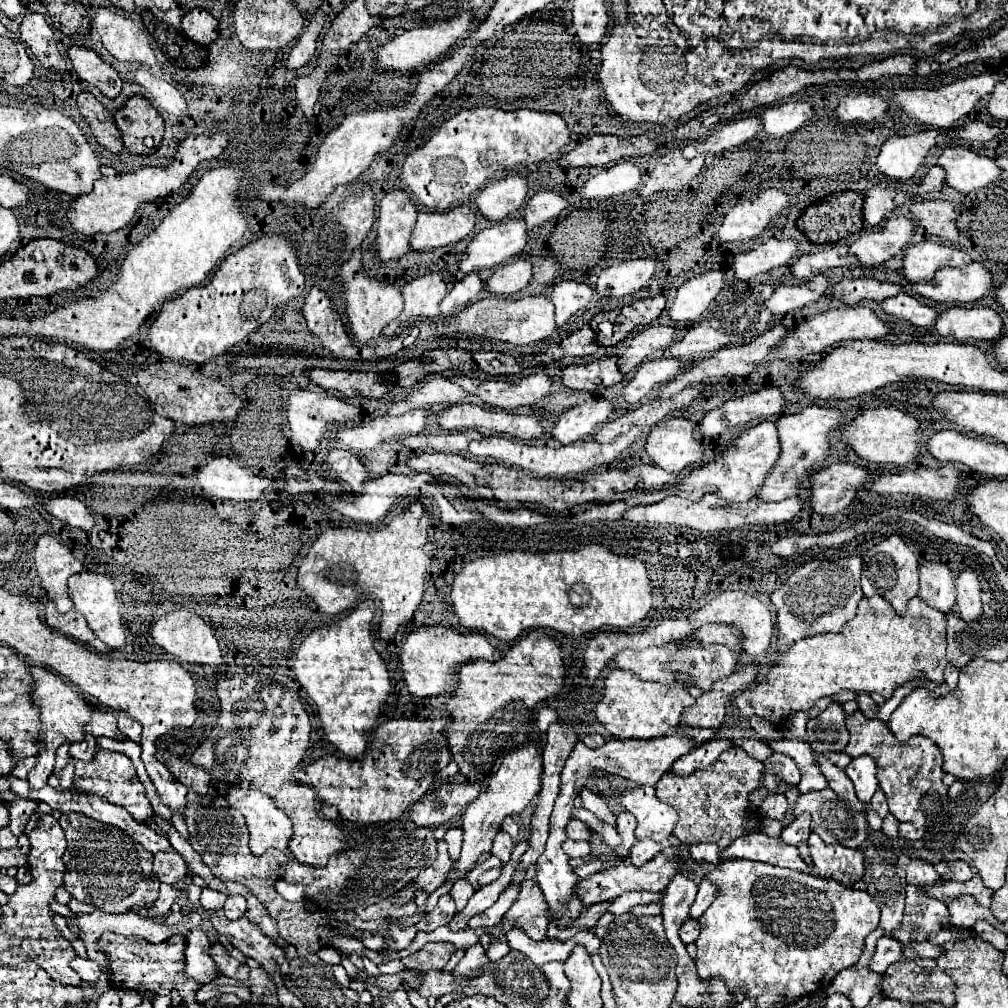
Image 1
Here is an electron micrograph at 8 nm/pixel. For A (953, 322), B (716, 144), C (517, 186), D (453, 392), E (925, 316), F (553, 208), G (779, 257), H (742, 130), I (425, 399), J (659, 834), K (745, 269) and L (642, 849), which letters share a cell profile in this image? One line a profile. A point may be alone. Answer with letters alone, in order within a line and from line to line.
A
B H
C
D I
E
F
G K
J
L

